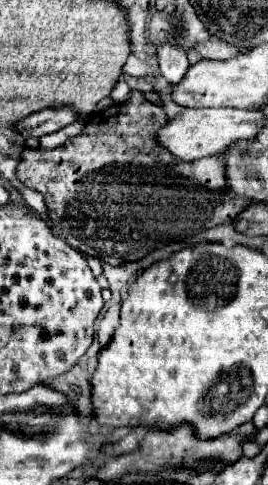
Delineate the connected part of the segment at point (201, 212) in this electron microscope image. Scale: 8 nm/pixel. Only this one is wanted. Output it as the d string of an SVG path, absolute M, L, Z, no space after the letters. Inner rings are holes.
M141 104L141 106L137 106L137 108L127 108L127 106L121 106L121 108L119 108L119 106L117 106L117 108L115 108L115 106L113 106L113 108L107 108L107 110L103 110L103 112L97 112L97 114L93 114L93 116L91 116L91 120L89 120L89 122L87 122L87 126L85 126L85 130L83 130L83 132L81 132L81 134L79 134L79 136L75 136L75 138L69 138L69 140L67 140L67 142L65 142L65 144L63 144L63 146L57 146L57 148L53 148L53 150L47 150L47 152L39 152L39 150L25 150L25 152L23 152L23 158L21 158L21 164L19 164L19 168L17 168L17 178L19 178L19 180L21 180L21 182L23 182L23 184L25 184L25 186L29 186L29 188L33 188L33 190L37 190L37 192L41 192L41 194L43 194L43 198L45 198L45 204L47 204L47 208L49 208L49 216L51 216L51 222L53 222L53 228L51 228L51 230L53 230L53 234L57 234L57 236L59 236L59 238L65 238L65 240L67 240L67 242L69 242L69 244L71 244L71 246L73 246L73 248L75 248L75 250L79 250L79 252L83 252L83 254L89 254L89 256L95 256L95 258L99 258L99 260L105 260L105 262L109 262L109 264L125 264L125 262L135 262L135 260L141 260L141 258L145 258L145 256L147 256L147 254L149 254L149 252L153 252L153 250L157 250L157 248L165 248L165 246L169 246L169 244L185 244L185 242L187 242L187 240L191 240L191 238L193 238L193 236L199 236L199 234L201 234L201 232L205 232L205 230L209 230L209 228L213 228L213 226L217 226L217 224L223 224L223 222L231 222L231 220L235 220L235 218L237 218L237 216L239 216L239 214L241 214L241 212L243 212L243 210L245 210L245 208L247 208L247 206L249 206L249 204L251 204L251 200L243 200L243 198L239 198L239 196L229 196L229 190L227 190L227 178L225 178L225 172L227 172L227 168L225 168L225 156L223 156L223 154L221 154L221 156L207 156L207 158L201 158L201 160L193 160L193 162L179 162L179 158L175 158L175 156L173 156L173 154L167 154L167 150L163 150L163 146L159 146L159 140L155 140L155 134L157 134L157 132L159 132L159 130L161 130L161 128L163 128L163 126L165 126L165 124L167 124L167 122L169 122L169 118L167 118L167 116L165 116L165 114L155 114L155 112L151 112L151 106L149 106L149 108L145 108L145 106L143 106L143 104ZM129 110L135 110L135 116L133 116L133 118L131 118L131 120L129 120ZM197 168L211 168L211 188L207 188L207 186L203 186L203 184L205 184L205 182L199 182L199 180L197 180L197 176L195 176L195 170L197 170ZM87 170L91 170L91 174L93 174L93 176L99 176L99 178L101 178L101 176L103 176L103 178L107 178L107 182L95 182L95 178L91 178L91 174L87 174Z

